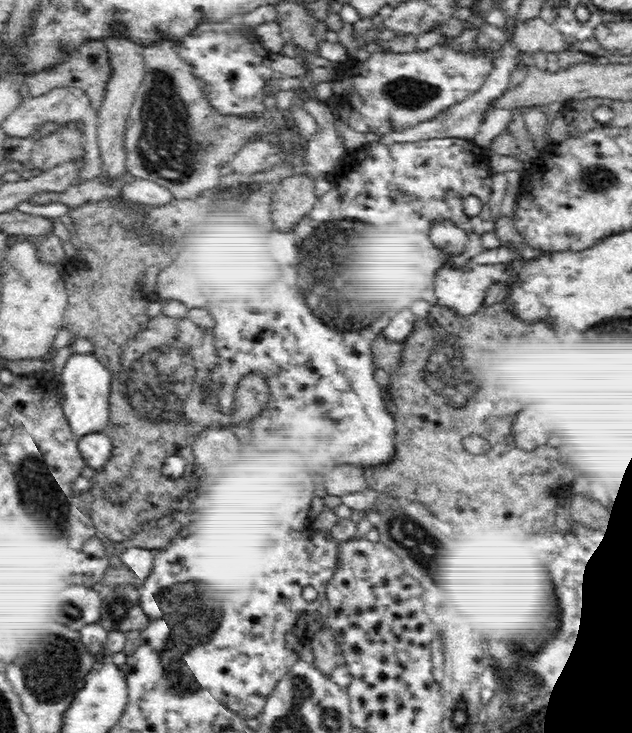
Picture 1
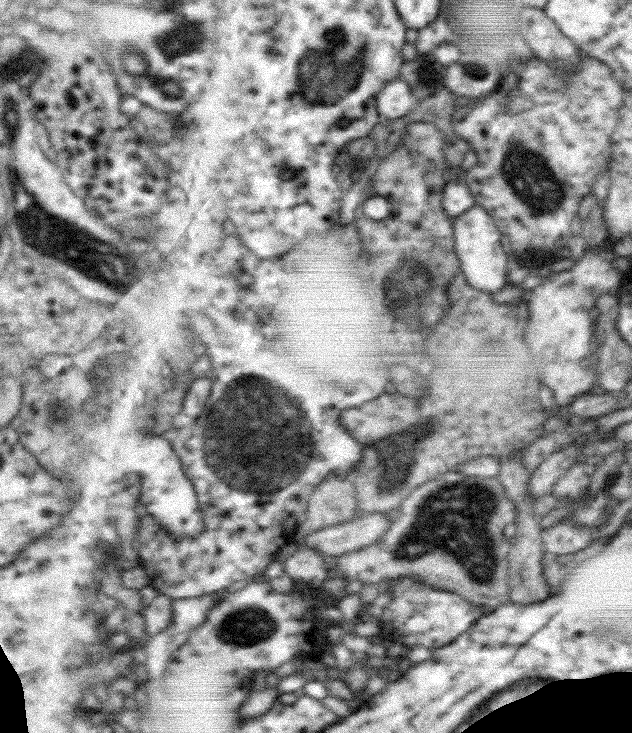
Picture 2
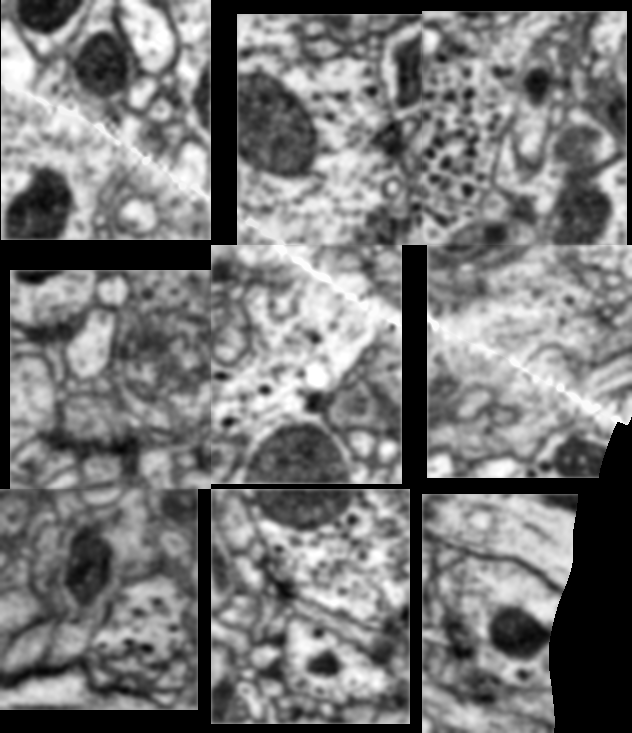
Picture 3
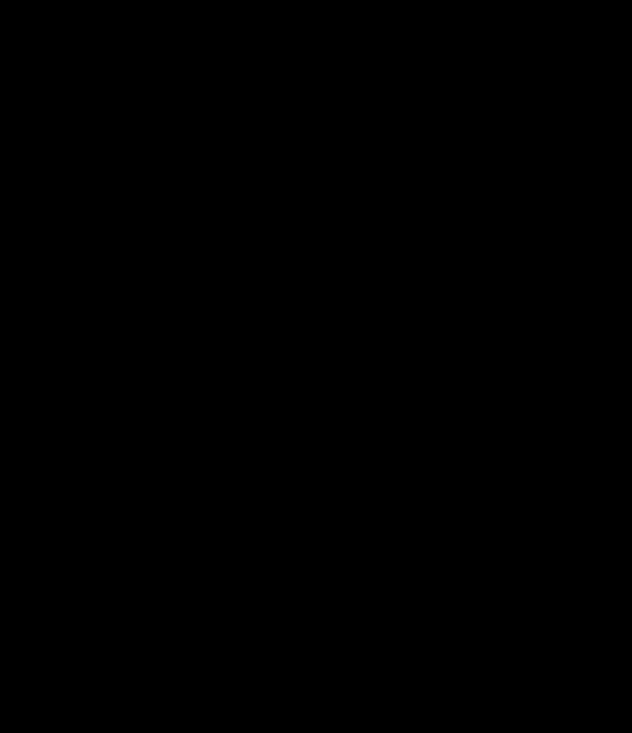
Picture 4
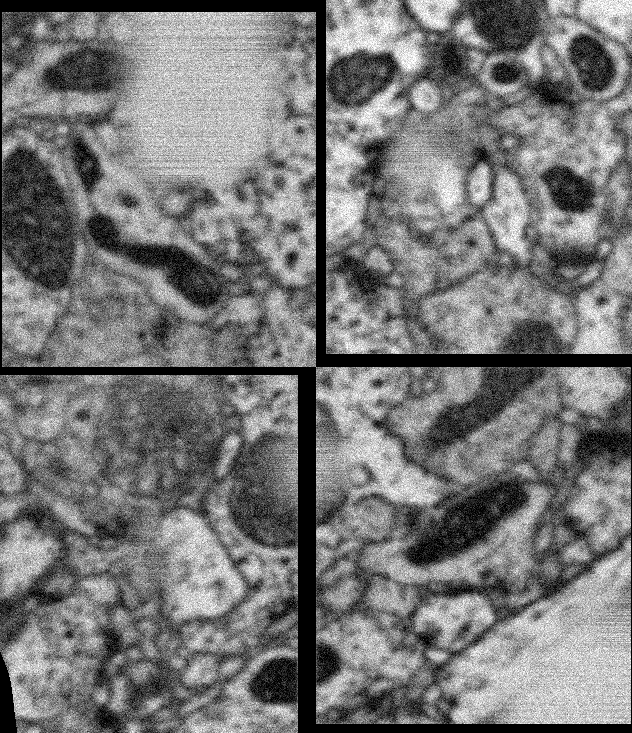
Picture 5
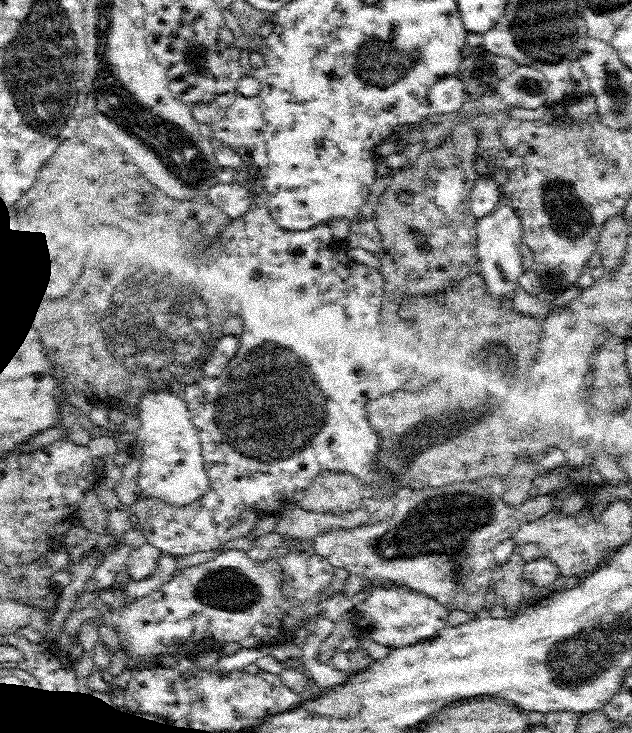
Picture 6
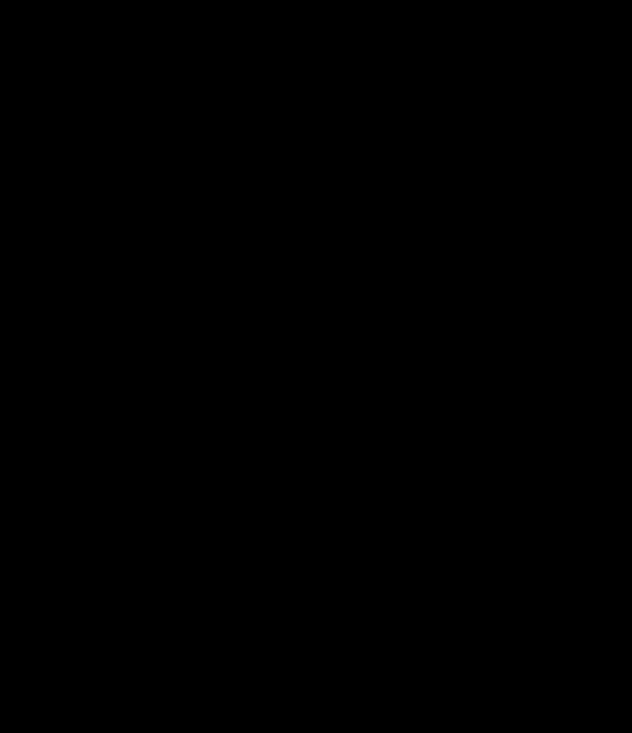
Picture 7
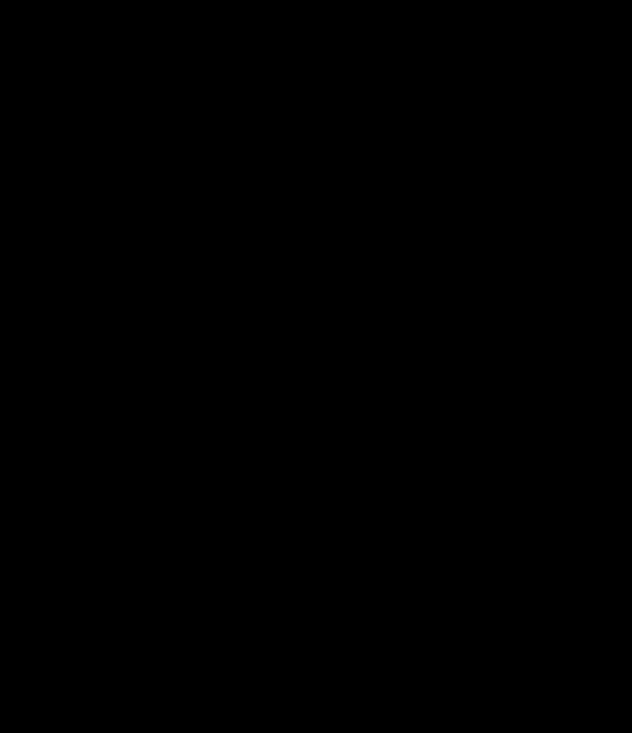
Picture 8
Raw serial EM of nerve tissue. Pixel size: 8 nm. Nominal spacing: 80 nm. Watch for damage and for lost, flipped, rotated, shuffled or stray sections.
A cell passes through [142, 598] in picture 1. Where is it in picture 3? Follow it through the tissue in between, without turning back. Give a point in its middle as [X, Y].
[190, 162]

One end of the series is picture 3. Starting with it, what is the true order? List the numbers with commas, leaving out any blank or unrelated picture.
3, 1, 2, 6, 5

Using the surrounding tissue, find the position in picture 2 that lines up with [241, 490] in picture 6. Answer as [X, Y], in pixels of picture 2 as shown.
[247, 522]

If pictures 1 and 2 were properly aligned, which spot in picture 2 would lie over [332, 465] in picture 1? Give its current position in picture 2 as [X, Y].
[222, 249]

